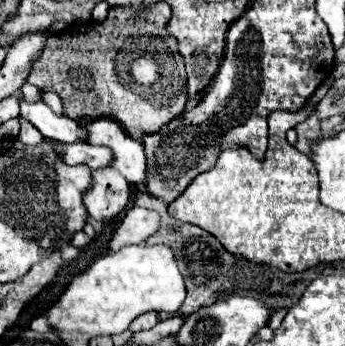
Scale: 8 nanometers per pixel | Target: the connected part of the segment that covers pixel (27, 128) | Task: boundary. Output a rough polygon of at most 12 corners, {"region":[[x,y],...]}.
{"region":[[21,116],[19,140],[23,144],[39,144],[41,132]]}

